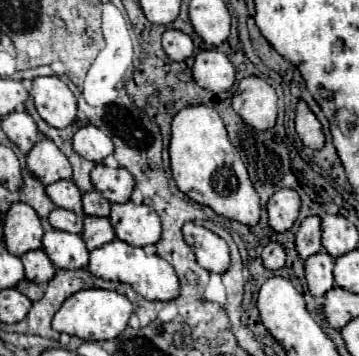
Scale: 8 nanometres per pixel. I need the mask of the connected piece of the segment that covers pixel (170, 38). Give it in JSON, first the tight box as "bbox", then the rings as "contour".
{"bbox":[162,29,194,61],"contour":[[[166,29],[164,31],[162,47],[172,61],[186,61],[188,57],[192,57],[192,51],[194,51],[192,39],[186,33],[176,31],[176,29]]]}

